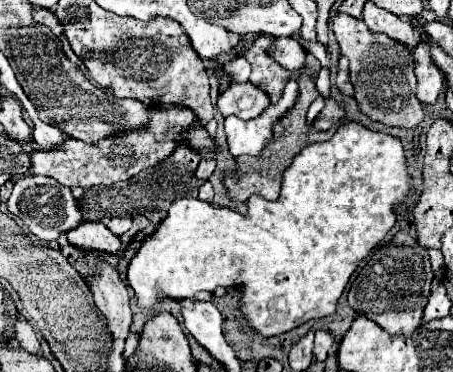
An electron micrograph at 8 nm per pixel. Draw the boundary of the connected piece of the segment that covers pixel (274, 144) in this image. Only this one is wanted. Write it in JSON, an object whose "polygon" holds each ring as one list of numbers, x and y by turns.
{"polygon":[[303,69,303,75,299,77,299,101,295,103,295,107,291,111,287,111,273,127,273,141,263,149,263,153,255,159,255,157,249,157,249,155,241,155,237,157,237,175,227,175,225,177,225,187,227,187,227,193,233,201,245,201,247,195,261,195,269,201,277,199,277,195,281,193,281,179,283,179,283,173,285,169,293,163,295,155,311,145,311,143,321,143,321,141,327,141,331,139,331,135,336,132,343,120,336,122,329,131,317,131,313,129,309,123,307,123,307,109,309,105,313,103,313,99,317,97,317,89,315,89,315,83,311,81,311,73,307,69]]}

